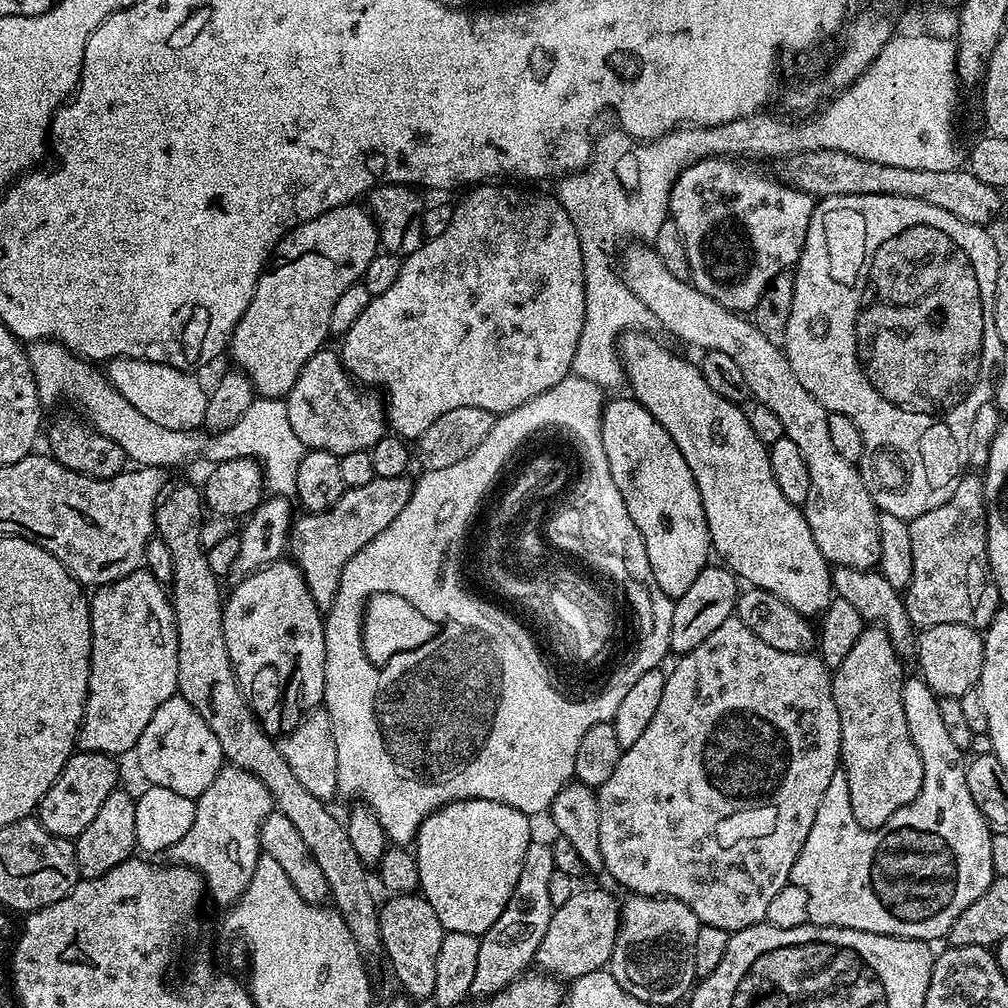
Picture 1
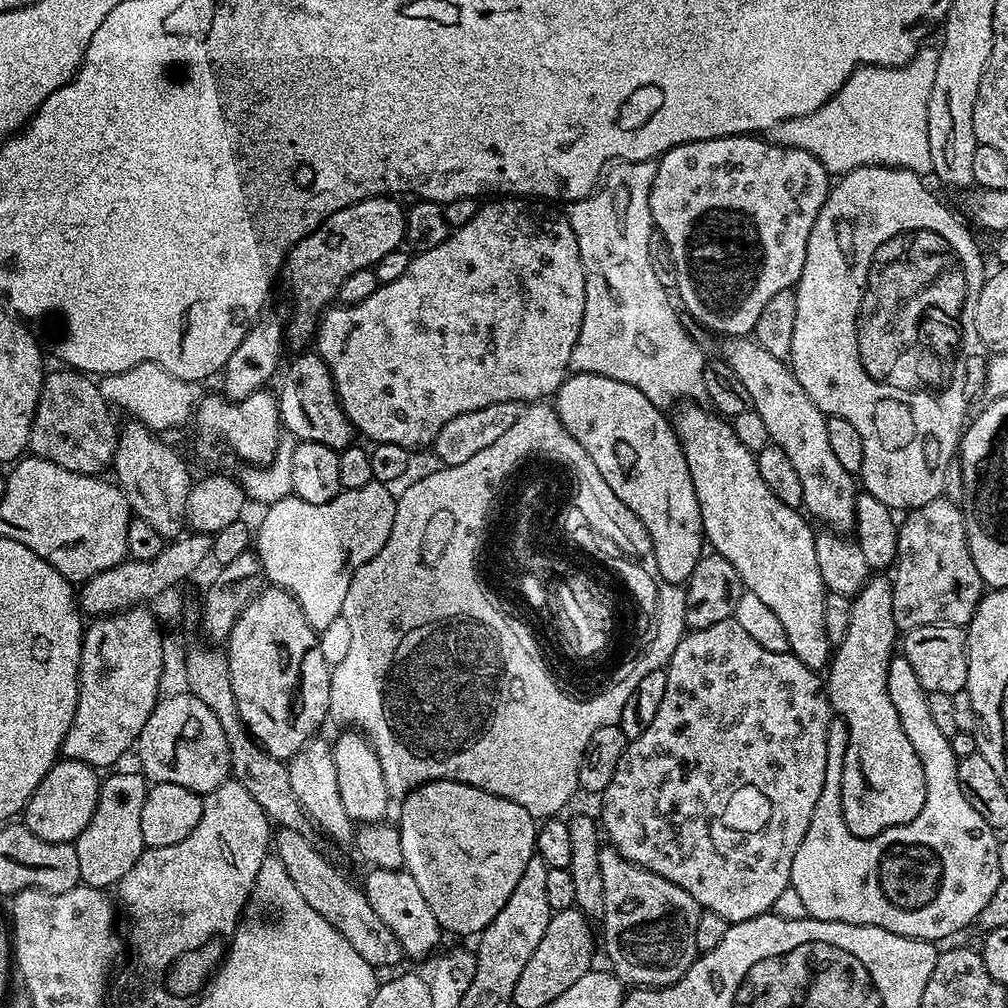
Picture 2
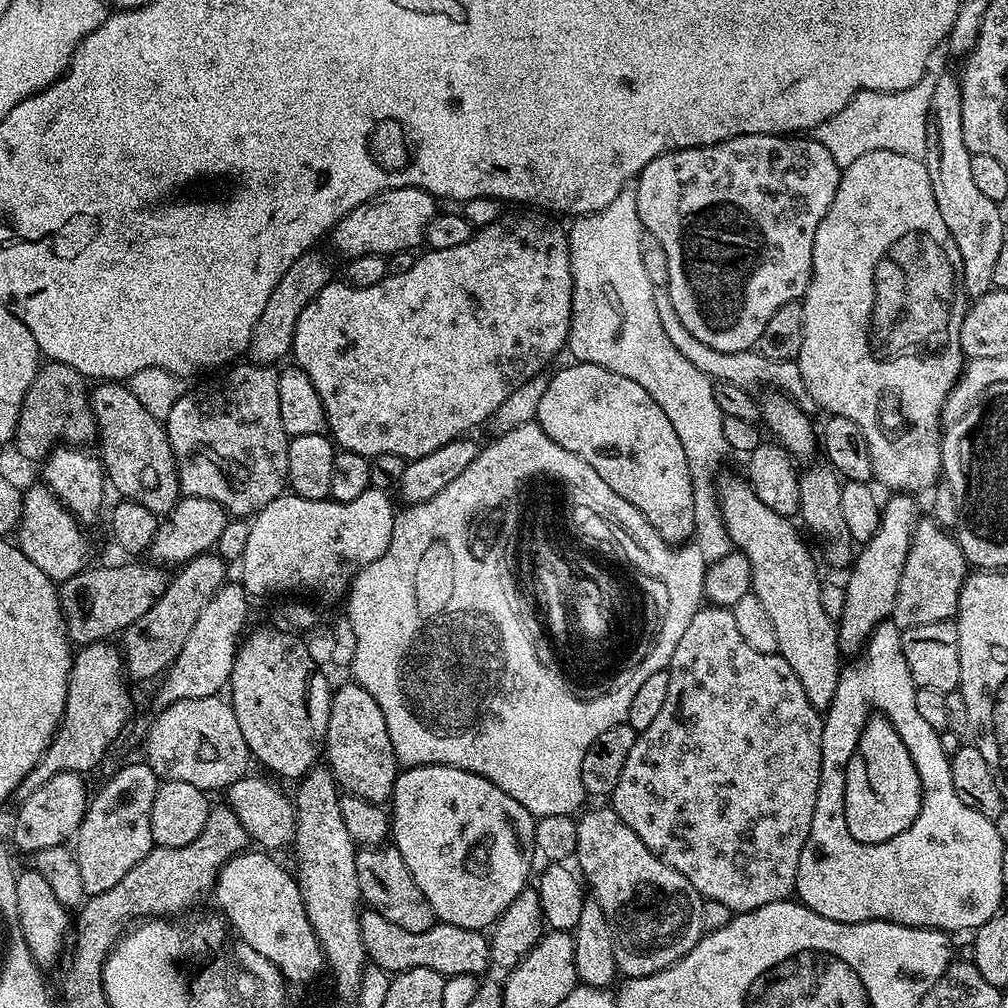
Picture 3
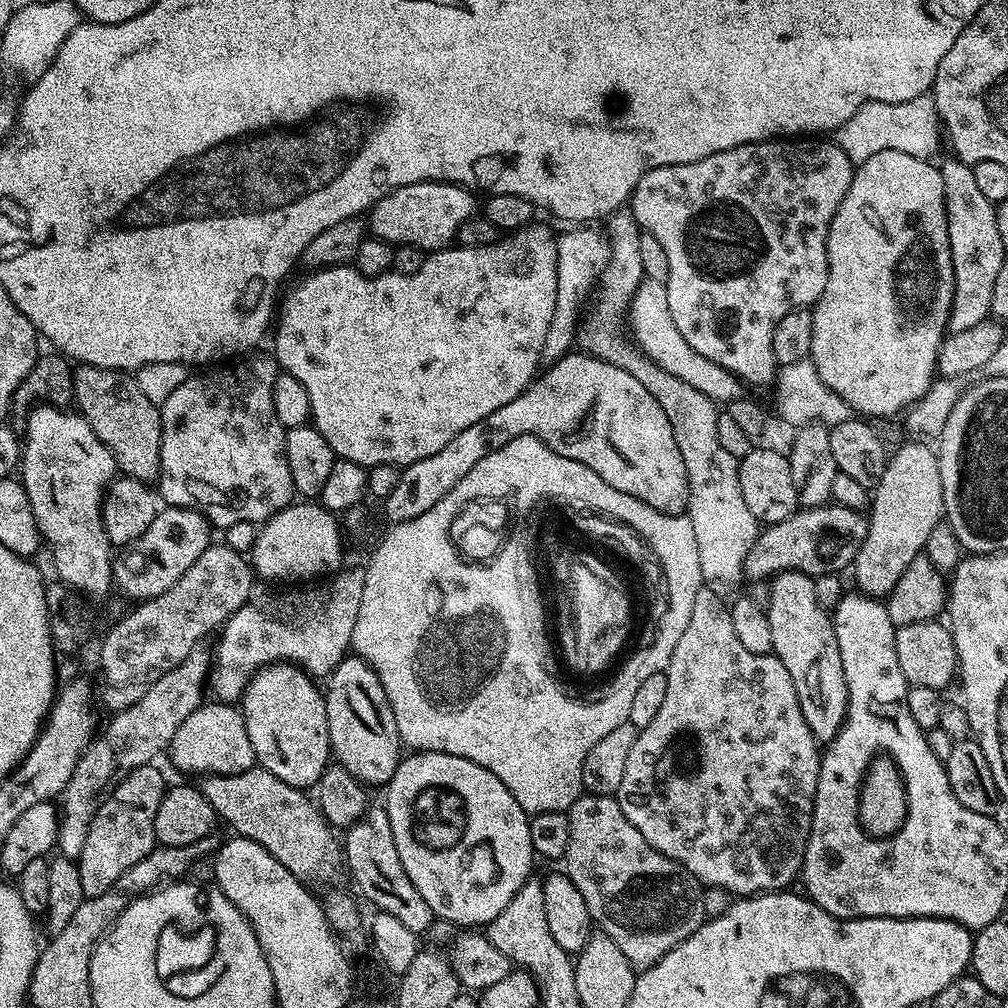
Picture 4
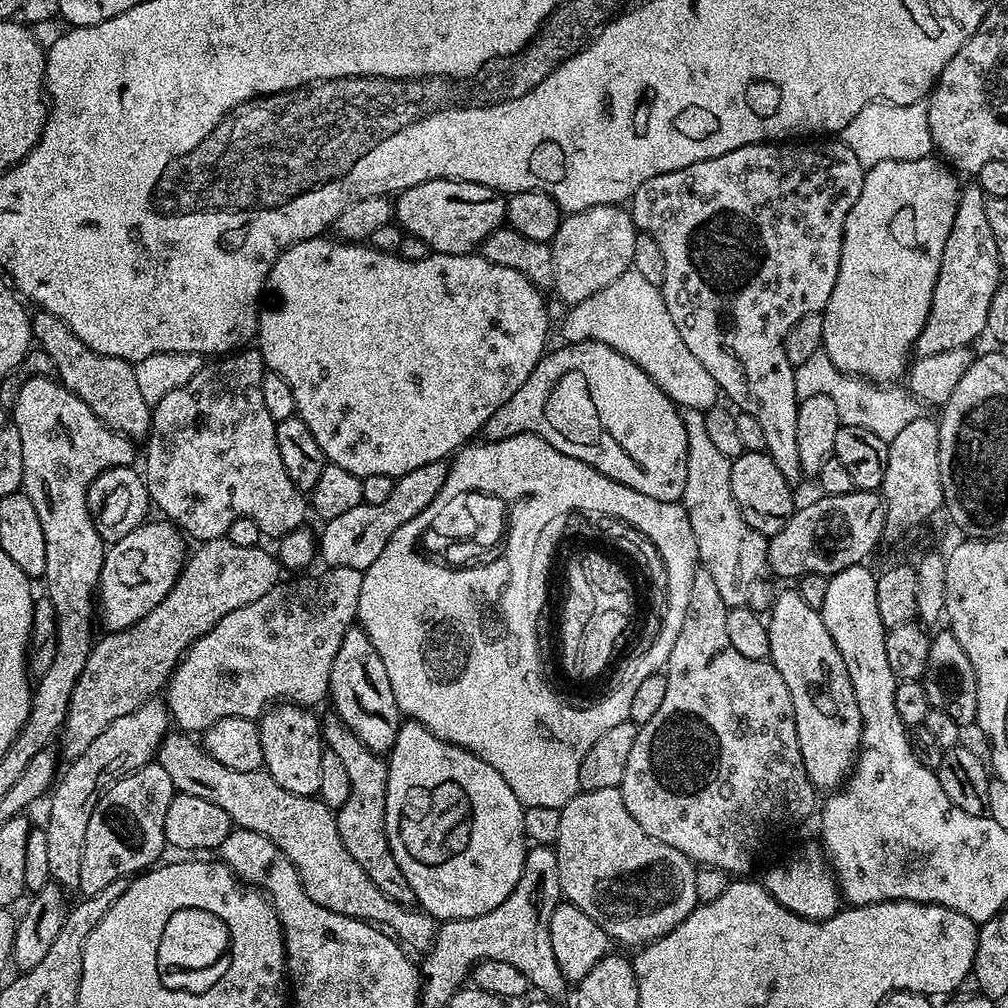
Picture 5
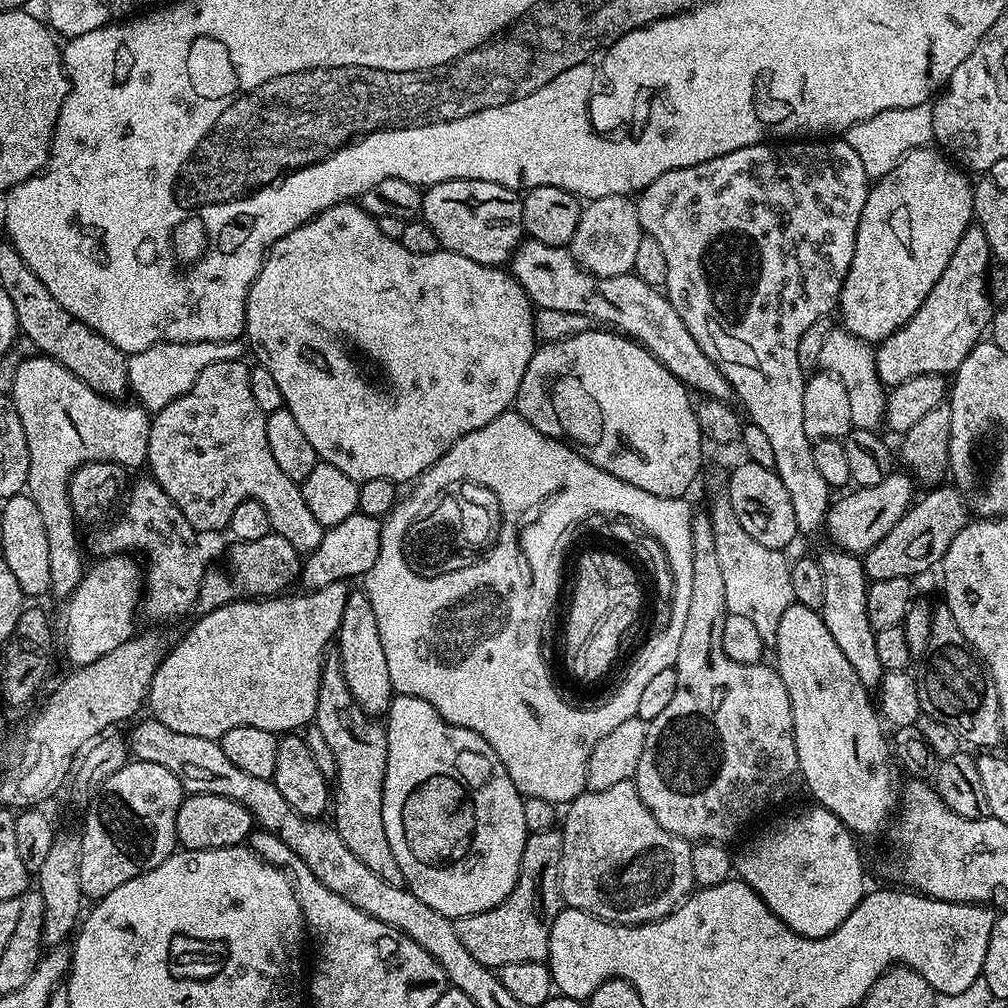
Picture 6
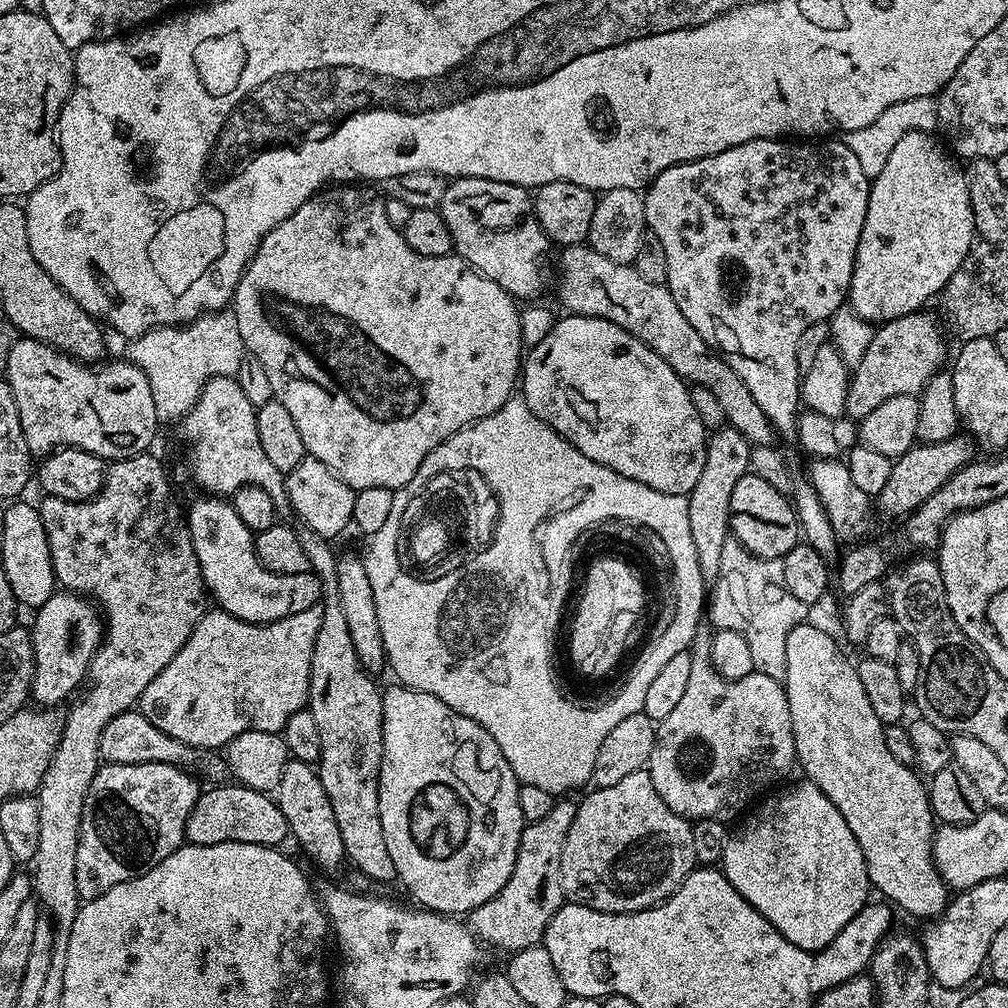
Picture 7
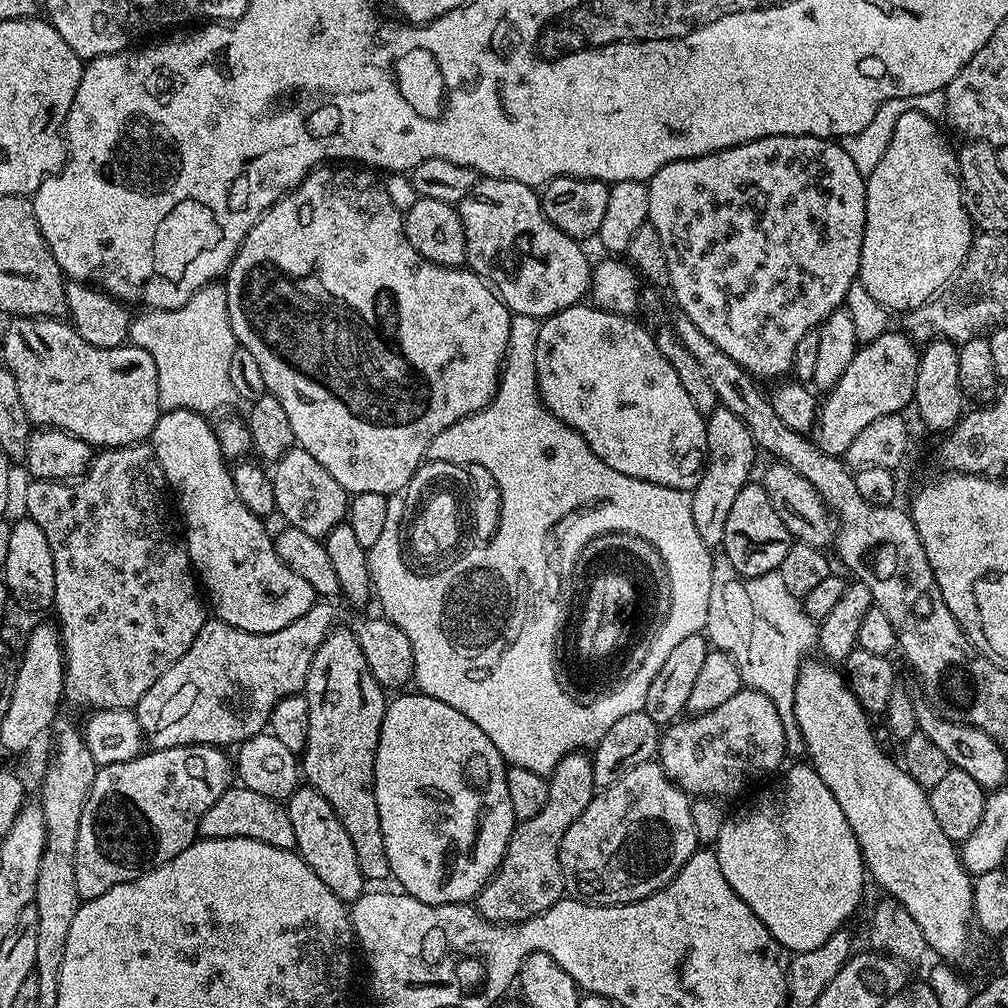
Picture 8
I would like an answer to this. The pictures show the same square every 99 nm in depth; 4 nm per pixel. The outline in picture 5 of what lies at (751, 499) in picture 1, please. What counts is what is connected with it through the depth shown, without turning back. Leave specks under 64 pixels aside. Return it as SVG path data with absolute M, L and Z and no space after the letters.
M799 590L784 592L772 604L772 617L766 620L770 634L770 659L772 665L782 674L786 682L786 690L790 690L790 698L794 702L794 722L798 734L798 750L802 750L802 766L806 766L806 774L817 790L835 790L848 778L856 755L860 753L860 735L862 734L862 714L858 710L858 698L854 698L854 686L850 682L850 674L846 670L846 662L842 662L842 654L838 654L838 646L826 630L826 622L822 622L820 609L809 606Z

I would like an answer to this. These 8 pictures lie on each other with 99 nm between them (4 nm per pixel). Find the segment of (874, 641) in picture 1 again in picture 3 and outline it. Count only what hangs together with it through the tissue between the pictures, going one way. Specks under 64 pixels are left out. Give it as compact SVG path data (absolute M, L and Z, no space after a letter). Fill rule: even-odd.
M892 494L889 497L889 500L883 501L880 526L874 538L870 538L870 542L863 544L855 553L847 573L848 580L843 581L846 606L838 621L838 635L841 653L848 658L855 657L871 638L872 631L891 617L898 598L898 582L902 582L902 566L906 566L912 535L922 519L915 495ZM883 714L869 715L858 746L846 766L846 830L863 844L881 844L902 834L918 818L922 782L902 733Z

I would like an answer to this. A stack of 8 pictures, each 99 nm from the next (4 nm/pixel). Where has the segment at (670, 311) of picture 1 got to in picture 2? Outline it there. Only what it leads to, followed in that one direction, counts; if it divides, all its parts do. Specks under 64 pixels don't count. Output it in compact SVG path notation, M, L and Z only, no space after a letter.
M737 336L725 339L723 343L723 359L750 393L751 410L757 412L766 424L769 441L786 450L786 458L790 458L802 481L803 507L807 515L813 521L821 520L825 529L841 534L851 533L856 523L858 484L853 473L840 465L830 446L824 413L814 406L810 394L802 390L791 367L785 361L774 358L774 354L762 350L755 338Z

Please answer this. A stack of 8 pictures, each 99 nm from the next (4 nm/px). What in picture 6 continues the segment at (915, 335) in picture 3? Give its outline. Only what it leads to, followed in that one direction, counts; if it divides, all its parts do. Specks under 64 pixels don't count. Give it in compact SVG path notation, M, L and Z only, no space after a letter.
M929 146L909 152L894 170L890 170L890 174L879 177L869 187L854 238L854 258L844 279L838 305L839 323L849 336L869 342L884 340L903 328L918 306L926 302L926 294L930 294L930 290L934 290L934 282L942 278L942 270L946 270L946 262L950 262L954 246L958 246L962 234L974 220L972 184L963 174L947 155Z

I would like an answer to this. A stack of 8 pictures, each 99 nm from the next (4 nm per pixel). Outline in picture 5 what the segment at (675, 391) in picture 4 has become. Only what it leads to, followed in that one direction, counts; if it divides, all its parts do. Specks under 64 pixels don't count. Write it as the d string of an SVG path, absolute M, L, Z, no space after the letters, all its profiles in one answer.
M690 408L683 413L683 417L688 457L682 503L694 530L694 542L698 546L702 567L710 570L710 578L714 578L714 583L718 585L722 602L729 608L739 608L749 603L748 591L768 568L769 537L751 528L746 518L742 518L730 490L732 460L722 454L706 434L704 413Z

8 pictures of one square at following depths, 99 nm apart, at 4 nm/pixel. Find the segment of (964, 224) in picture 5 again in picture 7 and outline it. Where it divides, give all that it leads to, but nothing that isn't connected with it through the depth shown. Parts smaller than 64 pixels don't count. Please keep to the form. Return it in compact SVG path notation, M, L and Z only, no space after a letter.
M927 311L911 312L902 318L885 320L873 331L870 338L870 346L866 346L866 354L851 369L848 382L848 401L844 407L845 413L853 416L856 422L863 420L874 406L886 402L886 398L898 398L898 394L910 394L916 396L923 392L926 382L934 373L941 371L944 364L944 332L940 324L932 316L927 316Z

